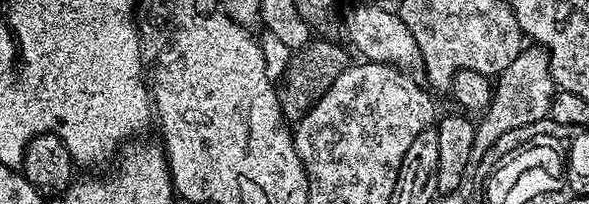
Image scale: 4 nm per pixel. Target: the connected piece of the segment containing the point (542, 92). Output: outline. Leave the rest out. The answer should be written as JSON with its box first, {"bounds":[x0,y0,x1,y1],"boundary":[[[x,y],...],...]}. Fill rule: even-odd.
{"bounds":[472,44,556,161],"boundary":[[[537,44],[527,45],[504,68],[504,72],[497,75],[493,83],[493,96],[489,108],[481,115],[475,125],[472,144],[474,161],[481,161],[492,146],[506,132],[514,128],[527,126],[549,117],[552,100],[556,93],[554,77],[550,71],[550,58],[546,51]]]}

